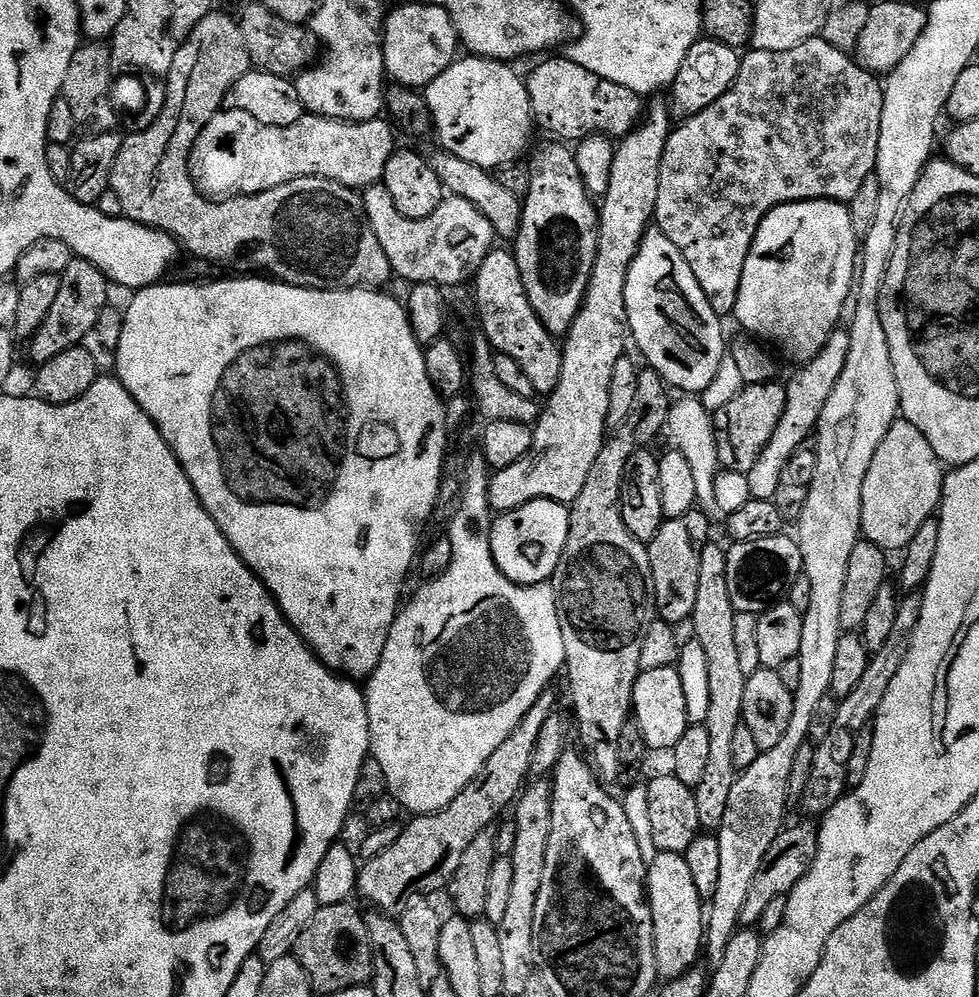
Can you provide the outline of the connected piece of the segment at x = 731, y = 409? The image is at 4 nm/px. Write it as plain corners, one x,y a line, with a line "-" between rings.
780,382
749,384
738,398
722,406
722,410
714,414
721,469
742,473
754,470
754,462
758,462
762,450
766,450
774,426
778,426
778,418
782,418
782,410
786,410
786,387

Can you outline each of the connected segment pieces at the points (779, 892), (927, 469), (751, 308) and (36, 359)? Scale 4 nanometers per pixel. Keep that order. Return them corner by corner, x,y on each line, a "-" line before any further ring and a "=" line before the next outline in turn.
804,818
801,824
789,823
778,834
778,838
774,838
770,850
766,850
766,858
754,878
754,883
750,885
750,894
746,894
746,906
742,906
740,915
741,925
759,925
762,913
766,911
768,904
774,902
774,898
789,896
794,890
794,886
798,886
798,882
802,882
802,878
806,878
810,866
814,866
820,837
819,827
815,823
811,823
813,821
808,818
=
897,418
890,426
870,470
866,470
866,482
862,486
863,539
889,554
904,550
927,519
935,517
944,494
945,465
940,463
934,446
926,442
922,430
906,419
=
797,200
795,204
783,204
770,210
758,226
742,270
734,320
748,331
745,333
749,337
785,348
796,362
812,360
818,350
826,346
830,334
837,331
839,324
836,323
844,307
847,304
849,307
857,276
858,238
854,234
854,226
850,226
847,203
839,200
=
74,258
59,277
60,285
58,294
54,298
54,306
50,308
50,314
30,338
29,344
32,345
28,348
28,356
36,366
50,362
50,358
58,358
62,350
70,350
83,345
87,341
84,339
87,336
89,339
95,333
98,314
102,314
102,310
110,304
108,300
110,282
104,277
102,270
98,270
98,266

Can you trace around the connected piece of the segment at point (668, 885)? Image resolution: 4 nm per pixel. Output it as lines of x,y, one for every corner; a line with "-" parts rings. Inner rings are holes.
657,852
648,870
646,885
654,922
656,970
661,981
676,980
692,968
706,948
706,908
694,886
690,866
678,852

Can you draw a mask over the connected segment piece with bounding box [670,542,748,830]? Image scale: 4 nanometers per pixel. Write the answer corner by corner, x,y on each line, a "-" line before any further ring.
715,542
704,545
698,570
698,598
690,619
690,627
696,631
693,632
694,638
700,643
702,650
706,650
706,667
710,676
709,716
706,727
704,724
689,726
686,734
678,738
670,752
671,771
695,791
698,822
704,830
718,830
722,826
722,818
726,818
730,790
734,790
738,775
733,759
734,730
738,729
744,719
748,681
748,677
742,674
742,666
738,662
738,645
734,642
734,618
737,611
730,602
730,590
726,590
727,561
728,553
723,547
720,549

